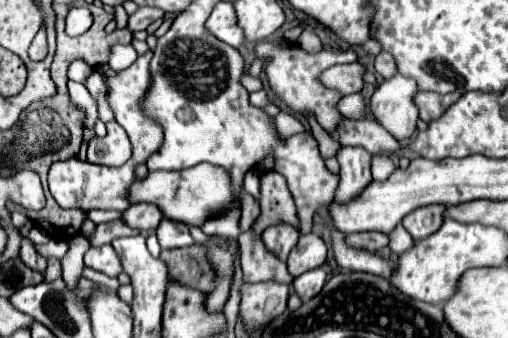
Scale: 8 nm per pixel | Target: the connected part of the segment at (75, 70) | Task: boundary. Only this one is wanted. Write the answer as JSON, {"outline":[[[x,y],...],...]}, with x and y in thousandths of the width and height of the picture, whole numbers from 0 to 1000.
{"outline":[[[144,178],[144,183],[136,189],[132,225],[136,225],[136,237],[144,237],[144,243],[167,243],[167,231],[171,231],[179,213],[183,213],[183,201],[179,201],[171,183],[163,183],[163,178]]]}

